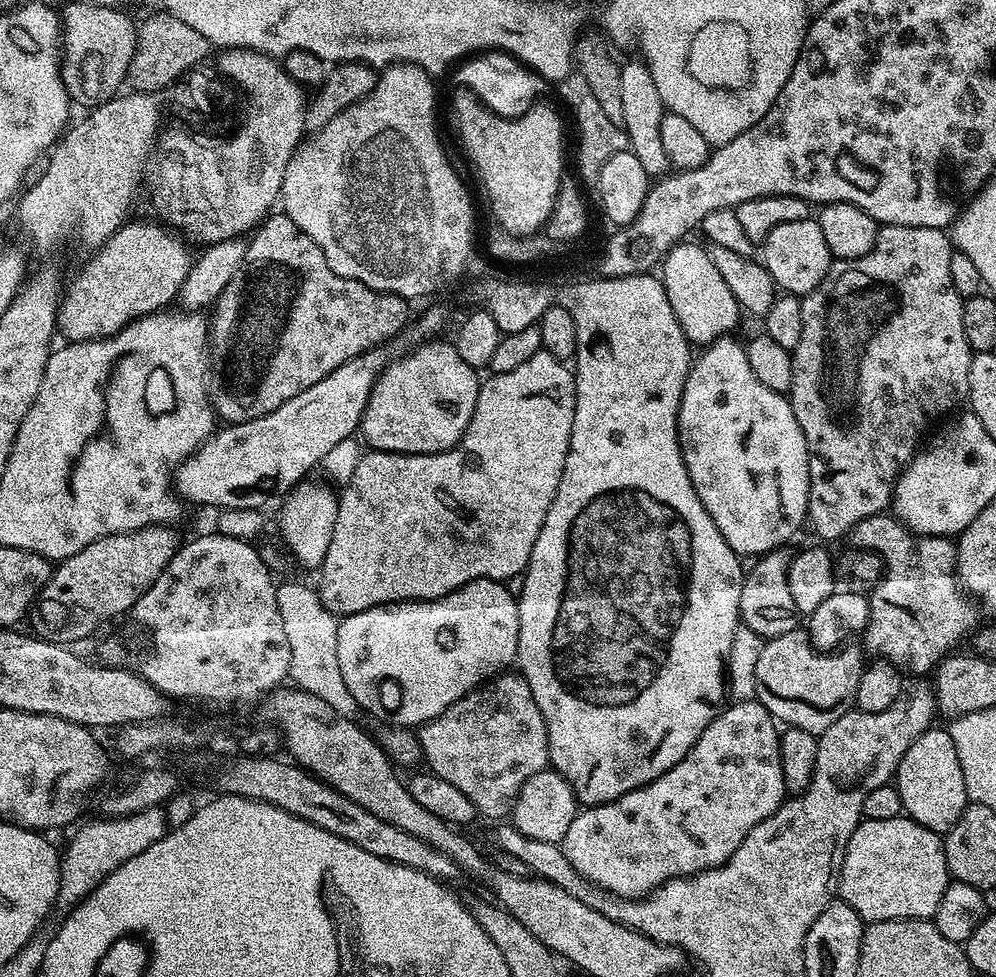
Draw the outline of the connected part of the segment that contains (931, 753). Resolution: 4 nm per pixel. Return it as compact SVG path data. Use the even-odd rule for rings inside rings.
M943 727L929 728L912 743L900 759L894 783L898 794L902 794L905 813L923 828L937 834L949 832L970 803L962 766L958 762L958 750L954 750L954 738L950 738Z

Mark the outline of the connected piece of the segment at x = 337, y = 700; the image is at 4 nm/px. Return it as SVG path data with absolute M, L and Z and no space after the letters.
M280 584L276 590L278 614L282 614L282 630L286 630L286 642L290 642L291 683L304 692L322 698L347 720L356 720L359 708L346 690L342 670L338 670L338 634L336 633L337 617L320 601L320 593L315 587L307 588L304 584Z

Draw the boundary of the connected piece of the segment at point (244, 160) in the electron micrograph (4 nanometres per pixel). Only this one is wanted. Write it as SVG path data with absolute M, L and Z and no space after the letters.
M229 48L219 54L219 75L235 85L243 99L244 96L248 99L248 113L245 114L240 129L233 136L228 136L197 134L183 126L177 126L169 132L161 131L154 145L157 153L164 152L164 156L158 157L152 168L152 204L161 216L157 217L165 225L179 230L189 241L197 240L200 246L243 237L251 233L273 211L272 203L281 199L280 187L284 181L286 166L306 136L305 89L287 73L279 59L249 48Z

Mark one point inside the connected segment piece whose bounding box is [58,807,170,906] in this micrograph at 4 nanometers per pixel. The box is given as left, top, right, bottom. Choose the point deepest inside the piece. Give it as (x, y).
(97, 849)

